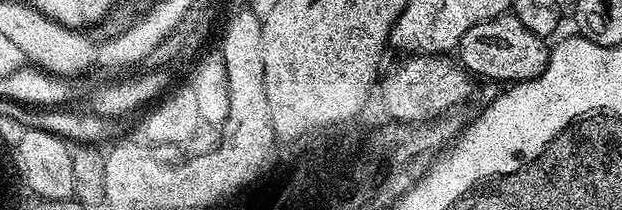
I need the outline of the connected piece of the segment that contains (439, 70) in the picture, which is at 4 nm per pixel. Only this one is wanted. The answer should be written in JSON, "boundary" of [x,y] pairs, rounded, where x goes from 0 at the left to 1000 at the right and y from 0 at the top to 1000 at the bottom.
{"boundary":[[[658,262],[640,300],[611,390],[614,467],[629,567],[675,581],[698,567],[717,524],[757,462],[757,367],[728,281],[715,262]]]}

